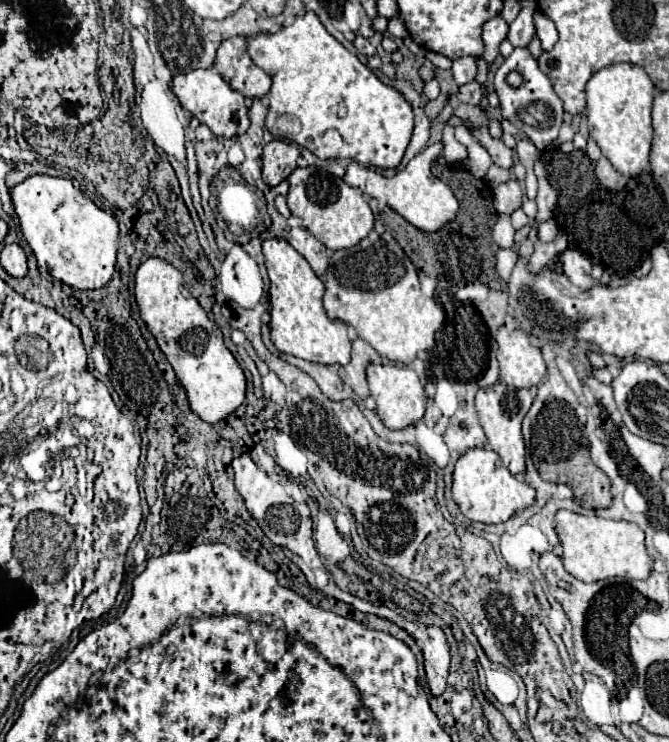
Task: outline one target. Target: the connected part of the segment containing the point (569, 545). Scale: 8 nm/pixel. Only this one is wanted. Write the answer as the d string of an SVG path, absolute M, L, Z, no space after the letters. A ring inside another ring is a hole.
M572 511L556 513L556 533L562 543L564 569L584 583L608 577L646 579L652 569L652 557L644 547L644 531L628 521L612 521L602 517L586 517Z

